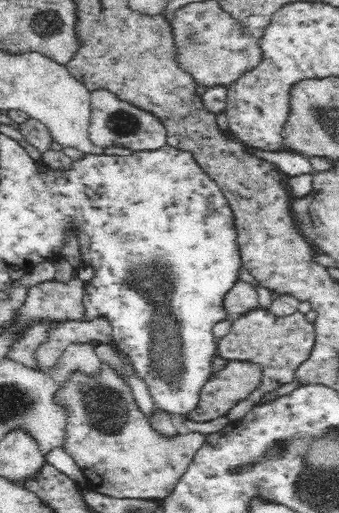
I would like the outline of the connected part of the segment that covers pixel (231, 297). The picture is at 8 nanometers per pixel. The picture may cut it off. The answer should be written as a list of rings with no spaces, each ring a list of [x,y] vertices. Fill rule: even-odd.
[[[239,280],[221,298],[221,308],[226,318],[238,318],[259,306],[256,289]]]

